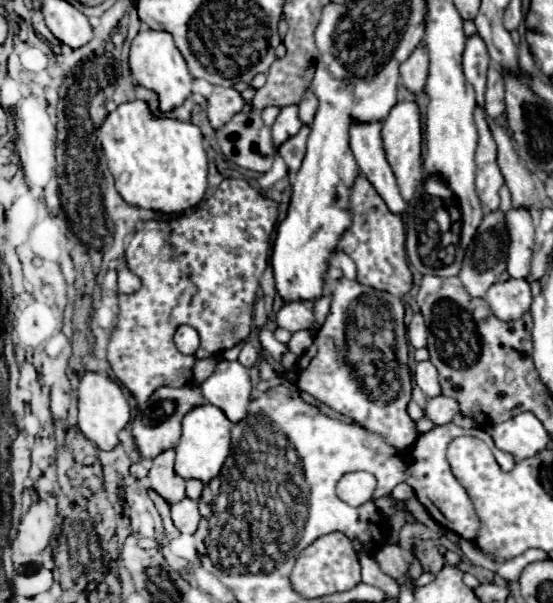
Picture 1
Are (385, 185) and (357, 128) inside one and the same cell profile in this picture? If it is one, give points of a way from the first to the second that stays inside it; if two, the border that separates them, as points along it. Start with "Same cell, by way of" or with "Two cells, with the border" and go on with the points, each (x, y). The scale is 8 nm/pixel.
Same cell, by way of (383, 185), (363, 150)

